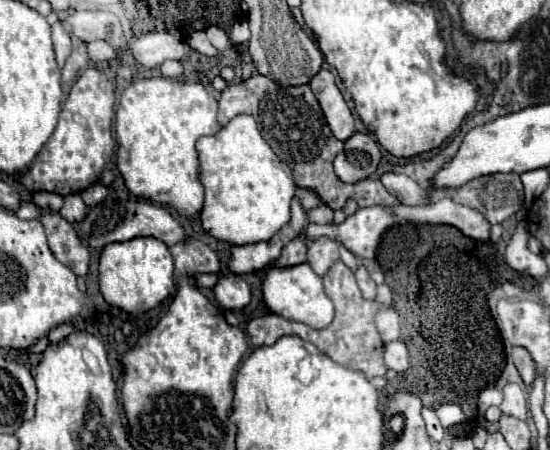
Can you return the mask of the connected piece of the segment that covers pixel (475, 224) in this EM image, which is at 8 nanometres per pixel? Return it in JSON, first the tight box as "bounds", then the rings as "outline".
{"bounds":[387,196,491,240],"outline":[[[443,196],[427,206],[393,206],[387,208],[391,214],[395,214],[399,220],[415,222],[415,224],[451,224],[459,228],[465,236],[475,240],[489,240],[491,224],[487,218],[469,206],[457,204],[451,198]]]}

